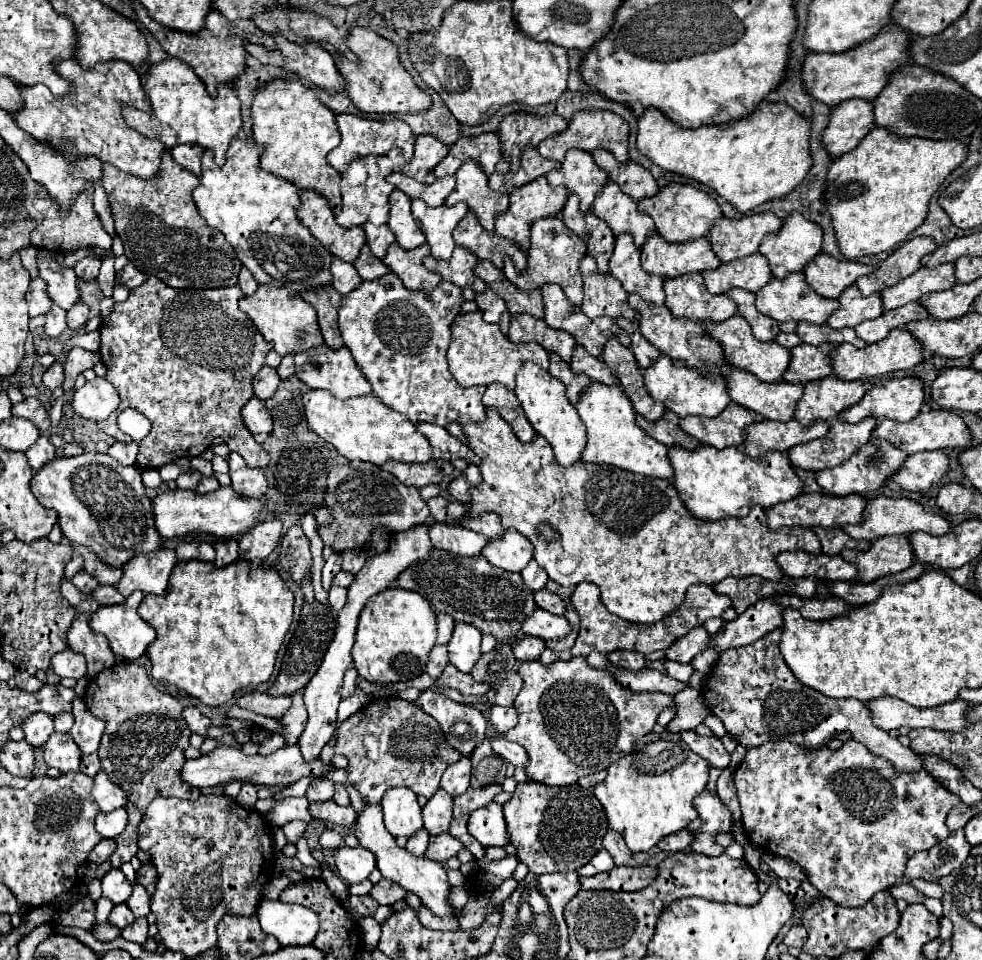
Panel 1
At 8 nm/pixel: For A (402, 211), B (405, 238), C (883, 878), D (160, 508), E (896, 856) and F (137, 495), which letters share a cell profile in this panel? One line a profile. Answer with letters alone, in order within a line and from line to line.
A B
C E
D
F

